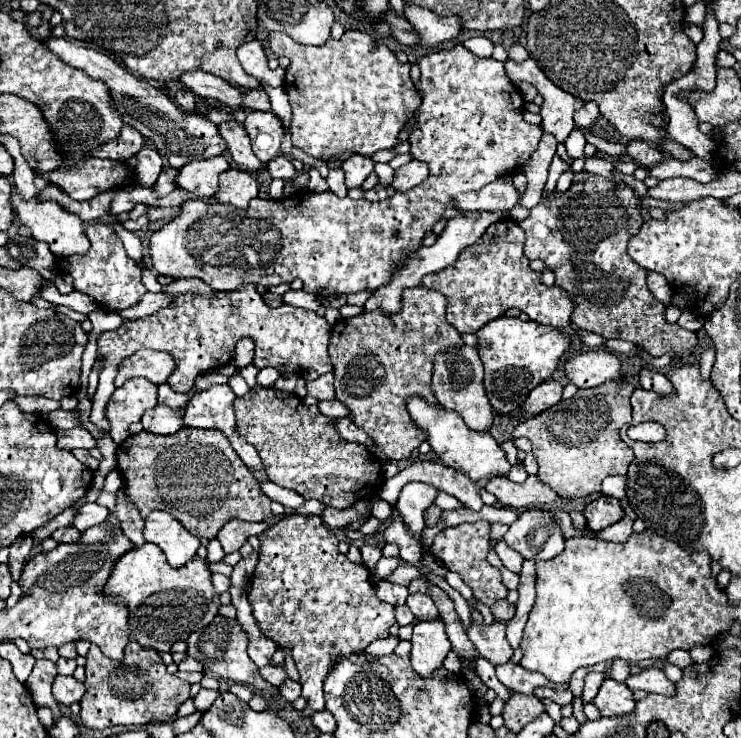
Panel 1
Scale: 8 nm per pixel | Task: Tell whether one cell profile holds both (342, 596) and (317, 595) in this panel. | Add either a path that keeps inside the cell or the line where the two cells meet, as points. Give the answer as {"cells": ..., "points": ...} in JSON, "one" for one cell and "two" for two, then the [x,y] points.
{"cells":"one","points":[[330,591]]}

